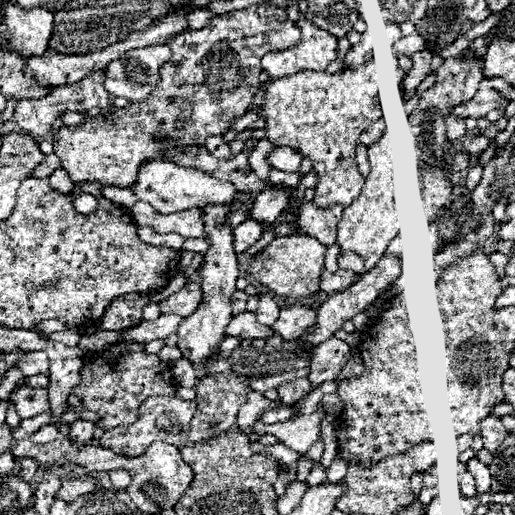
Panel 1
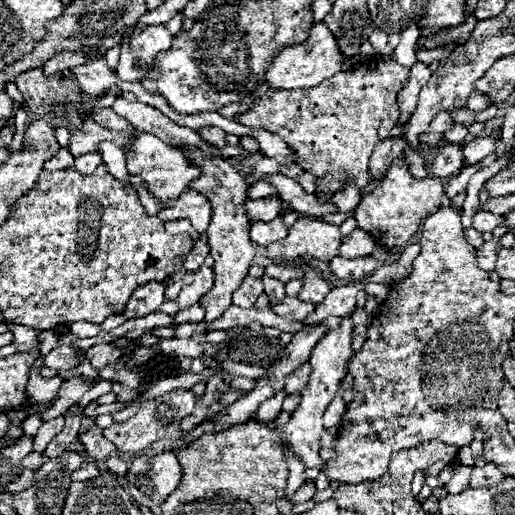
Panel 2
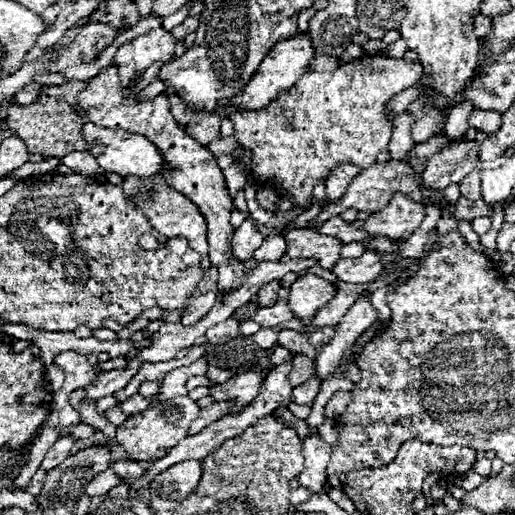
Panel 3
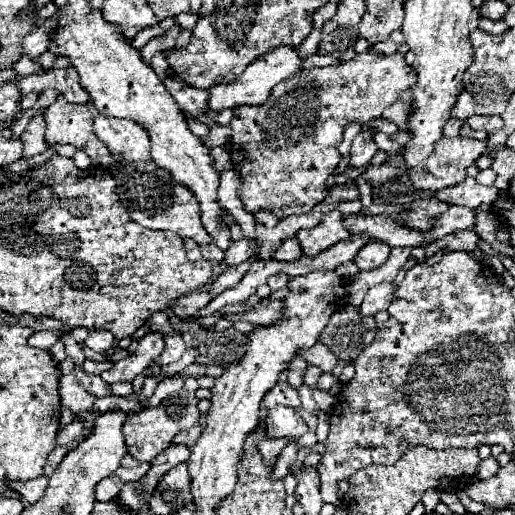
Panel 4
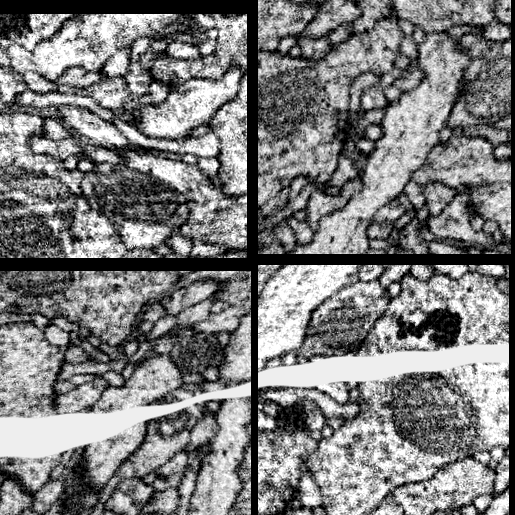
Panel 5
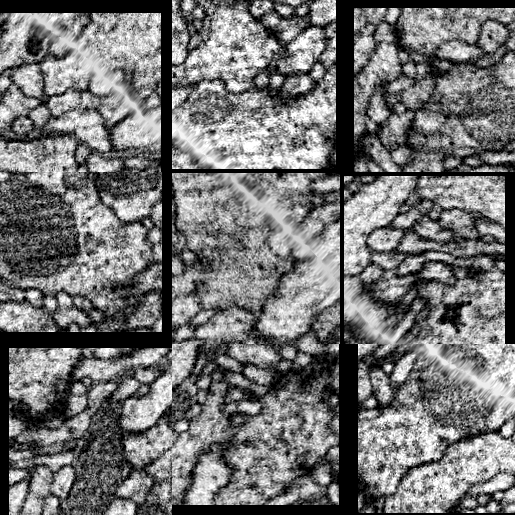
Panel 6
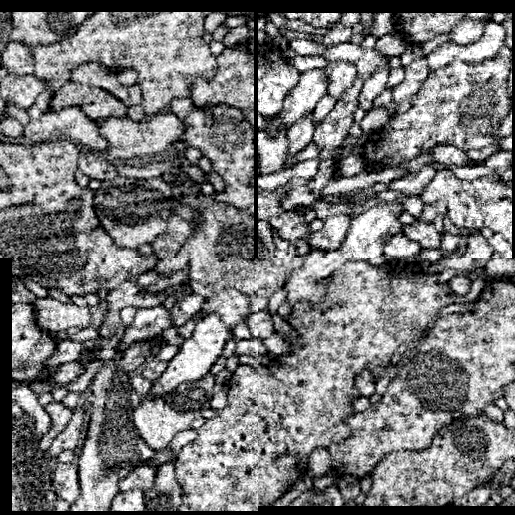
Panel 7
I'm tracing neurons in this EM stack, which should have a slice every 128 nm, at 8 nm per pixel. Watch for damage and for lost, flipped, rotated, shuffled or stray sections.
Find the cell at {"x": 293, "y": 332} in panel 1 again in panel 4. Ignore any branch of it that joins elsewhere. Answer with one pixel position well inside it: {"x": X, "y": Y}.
{"x": 269, "y": 313}

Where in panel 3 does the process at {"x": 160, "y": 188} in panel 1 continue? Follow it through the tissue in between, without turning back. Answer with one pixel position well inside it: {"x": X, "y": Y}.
{"x": 129, "y": 155}

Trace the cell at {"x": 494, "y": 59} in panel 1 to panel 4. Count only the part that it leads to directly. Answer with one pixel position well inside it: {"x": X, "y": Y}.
{"x": 488, "y": 84}

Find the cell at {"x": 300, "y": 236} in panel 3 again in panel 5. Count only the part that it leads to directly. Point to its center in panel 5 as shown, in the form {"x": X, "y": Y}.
{"x": 320, "y": 204}

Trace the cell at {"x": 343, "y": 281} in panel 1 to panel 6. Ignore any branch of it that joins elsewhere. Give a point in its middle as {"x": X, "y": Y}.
{"x": 385, "y": 240}

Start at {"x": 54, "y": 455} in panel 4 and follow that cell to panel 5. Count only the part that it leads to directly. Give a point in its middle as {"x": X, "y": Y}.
{"x": 49, "y": 494}

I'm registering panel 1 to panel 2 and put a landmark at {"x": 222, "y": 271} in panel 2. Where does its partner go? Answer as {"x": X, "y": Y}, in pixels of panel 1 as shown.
{"x": 209, "y": 288}

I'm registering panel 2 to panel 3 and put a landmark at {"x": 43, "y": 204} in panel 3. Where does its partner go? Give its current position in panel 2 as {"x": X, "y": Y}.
{"x": 69, "y": 195}

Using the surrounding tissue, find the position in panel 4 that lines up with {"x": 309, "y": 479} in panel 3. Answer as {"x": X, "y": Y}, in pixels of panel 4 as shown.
{"x": 304, "y": 484}

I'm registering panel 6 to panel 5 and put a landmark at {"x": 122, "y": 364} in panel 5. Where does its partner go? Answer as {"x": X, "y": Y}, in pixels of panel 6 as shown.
{"x": 146, "y": 369}

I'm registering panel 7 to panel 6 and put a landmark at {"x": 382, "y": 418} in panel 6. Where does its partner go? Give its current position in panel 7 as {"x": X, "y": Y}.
{"x": 364, "y": 409}

